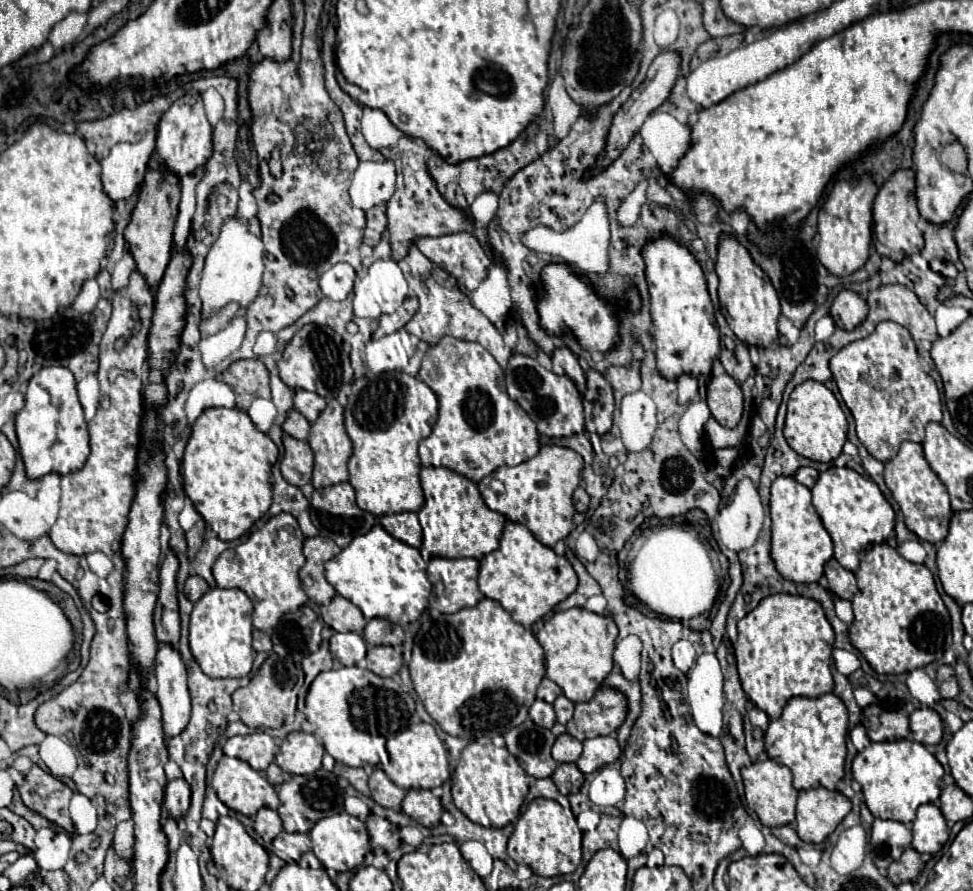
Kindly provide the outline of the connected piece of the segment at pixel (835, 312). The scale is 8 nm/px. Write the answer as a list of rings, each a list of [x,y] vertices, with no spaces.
[[[840,290],[832,302],[830,316],[834,318],[834,324],[838,328],[852,330],[854,326],[858,326],[858,322],[862,322],[862,318],[866,318],[866,310],[868,304],[860,294],[852,290]]]

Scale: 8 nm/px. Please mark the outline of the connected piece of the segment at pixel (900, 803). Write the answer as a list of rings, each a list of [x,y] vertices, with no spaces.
[[[914,740],[898,742],[872,742],[852,760],[854,780],[860,782],[864,802],[876,818],[912,822],[922,804],[936,802],[942,792],[942,764],[926,750],[924,744]]]

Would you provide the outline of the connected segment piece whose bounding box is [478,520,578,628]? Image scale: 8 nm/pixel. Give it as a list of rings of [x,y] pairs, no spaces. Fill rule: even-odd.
[[[508,520],[500,546],[480,560],[478,586],[486,598],[500,602],[516,622],[530,628],[576,590],[578,578],[566,556],[558,556],[552,548],[538,542],[524,524]]]

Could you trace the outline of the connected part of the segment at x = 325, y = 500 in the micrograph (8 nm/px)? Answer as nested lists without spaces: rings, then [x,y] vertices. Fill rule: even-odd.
[[[340,482],[334,486],[326,486],[320,490],[314,490],[310,498],[310,518],[312,524],[318,528],[320,536],[332,538],[340,548],[346,548],[352,538],[370,532],[370,528],[376,524],[376,518],[356,506],[354,488],[348,482]]]

